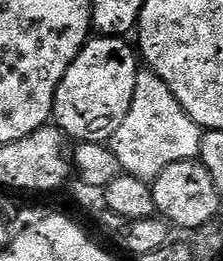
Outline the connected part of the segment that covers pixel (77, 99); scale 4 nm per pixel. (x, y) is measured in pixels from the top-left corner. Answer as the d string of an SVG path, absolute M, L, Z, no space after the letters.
M102 35L90 39L82 46L75 62L71 62L67 74L63 74L63 82L59 82L53 103L52 123L70 141L108 145L115 130L123 126L127 110L131 110L138 71L139 56L128 39Z

